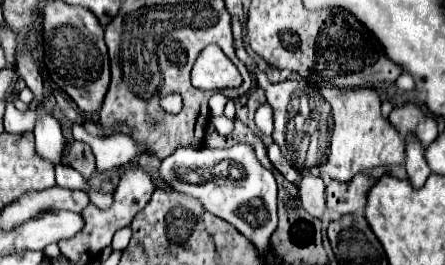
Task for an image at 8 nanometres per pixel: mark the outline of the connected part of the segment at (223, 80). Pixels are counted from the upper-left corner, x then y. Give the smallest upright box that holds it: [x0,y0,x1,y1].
[191,45,239,91]

